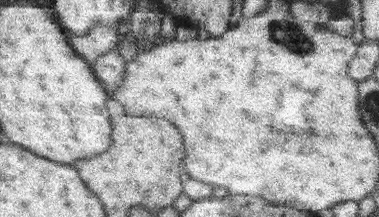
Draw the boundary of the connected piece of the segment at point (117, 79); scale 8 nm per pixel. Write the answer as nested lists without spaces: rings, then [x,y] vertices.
[[[119,48],[112,50],[109,54],[101,55],[101,58],[98,58],[93,66],[111,95],[124,86],[128,62]]]

